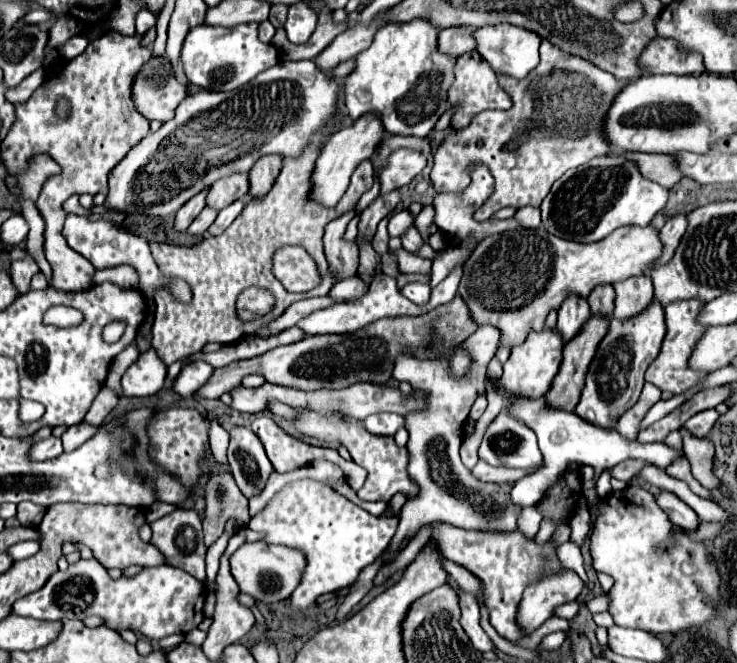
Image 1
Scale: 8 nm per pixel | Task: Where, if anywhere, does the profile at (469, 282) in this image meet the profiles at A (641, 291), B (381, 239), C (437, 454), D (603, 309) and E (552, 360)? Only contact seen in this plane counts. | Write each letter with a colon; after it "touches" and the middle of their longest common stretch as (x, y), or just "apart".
A: touches (627, 278)
B: apart
C: touches (496, 328)
D: touches (597, 286)
E: touches (526, 337)

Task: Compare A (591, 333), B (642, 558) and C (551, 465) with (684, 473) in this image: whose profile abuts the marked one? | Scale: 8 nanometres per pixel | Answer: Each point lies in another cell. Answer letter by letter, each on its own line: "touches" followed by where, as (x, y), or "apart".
A: apart
B: apart
C: touches (673, 462)

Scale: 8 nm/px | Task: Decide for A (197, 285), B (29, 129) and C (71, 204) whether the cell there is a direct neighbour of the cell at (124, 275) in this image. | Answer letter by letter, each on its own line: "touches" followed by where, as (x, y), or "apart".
A: apart
B: touches (93, 276)
C: apart

